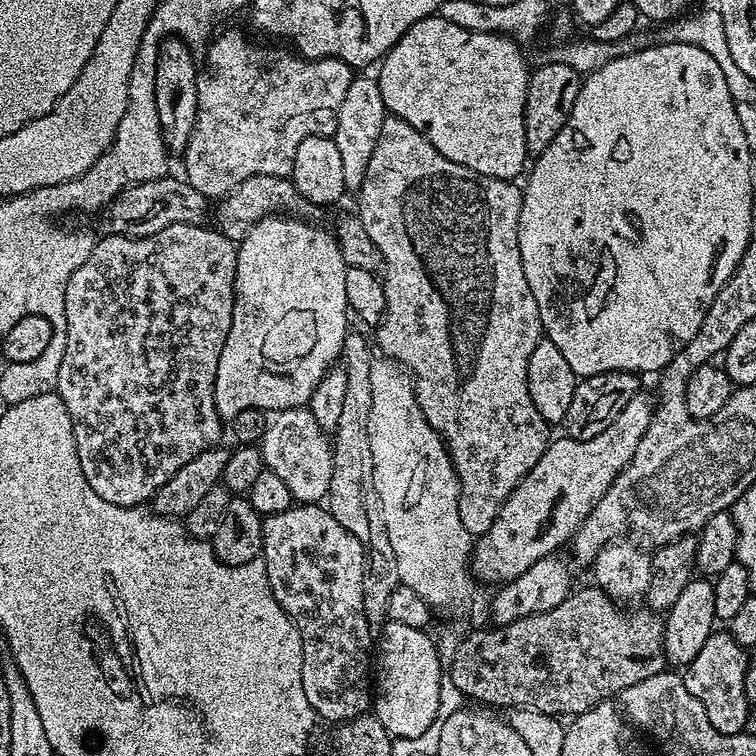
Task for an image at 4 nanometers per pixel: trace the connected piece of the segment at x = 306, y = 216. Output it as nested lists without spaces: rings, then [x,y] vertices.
[[[258,174],[254,178],[246,178],[246,182],[239,184],[233,192],[219,201],[214,208],[214,227],[226,238],[233,242],[239,242],[246,238],[246,234],[258,222],[262,222],[267,216],[282,216],[293,220],[305,222],[319,221],[321,205],[302,198],[298,186],[287,176],[275,176],[274,174]]]

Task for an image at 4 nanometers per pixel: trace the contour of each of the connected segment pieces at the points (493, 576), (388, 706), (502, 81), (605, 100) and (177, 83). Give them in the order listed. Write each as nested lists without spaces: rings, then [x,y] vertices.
[[[641,390],[626,402],[622,414],[602,430],[602,434],[597,434],[595,438],[589,440],[570,440],[567,438],[553,439],[548,448],[538,458],[538,462],[528,471],[526,478],[513,492],[508,495],[506,502],[500,507],[498,518],[494,518],[494,526],[486,530],[484,536],[475,541],[472,549],[472,558],[470,561],[470,572],[473,577],[480,580],[496,580],[495,582],[507,582],[538,562],[541,558],[555,553],[558,546],[567,545],[580,529],[580,524],[594,510],[594,506],[610,490],[614,478],[634,458],[634,450],[638,442],[642,442],[642,434],[652,421],[652,410],[654,407],[653,397],[646,394],[647,391]]]
[[[388,620],[387,623],[379,629],[378,632],[378,651],[374,656],[374,714],[378,718],[378,722],[382,722],[382,726],[386,726],[386,730],[393,738],[398,740],[409,740],[410,738],[418,738],[422,734],[426,734],[426,730],[430,730],[432,724],[437,723],[440,715],[440,682],[442,679],[442,657],[435,639],[431,640],[425,629],[415,628],[414,626],[402,626],[402,622],[394,622]]]
[[[439,14],[422,18],[414,22],[379,61],[378,79],[385,109],[410,122],[410,126],[422,133],[438,154],[450,158],[450,162],[458,162],[490,178],[515,181],[530,160],[524,125],[530,64],[524,61],[524,52],[519,47],[523,48],[513,37],[462,30],[462,26],[446,22]]]
[[[656,42],[651,46],[640,48],[637,52],[631,52],[625,56],[615,56],[612,60],[606,61],[601,68],[587,73],[580,85],[578,102],[574,102],[574,110],[570,110],[570,118],[566,122],[566,126],[562,126],[562,130],[558,130],[558,135],[554,137],[554,142],[550,142],[550,146],[546,146],[546,150],[542,150],[542,154],[531,161],[530,171],[527,173],[527,176],[529,175],[528,185],[525,183],[522,188],[524,197],[518,222],[518,250],[522,254],[522,270],[526,270],[526,282],[530,282],[530,290],[534,290],[534,302],[538,302],[538,314],[543,335],[550,342],[554,342],[554,346],[558,346],[558,351],[566,358],[566,363],[570,365],[570,370],[574,370],[577,378],[603,372],[659,373],[700,333],[702,318],[706,318],[706,314],[710,310],[710,302],[714,302],[718,290],[722,290],[724,283],[732,277],[742,254],[748,248],[750,226],[754,222],[754,216],[752,216],[752,152],[748,149],[748,136],[744,133],[744,124],[740,121],[739,111],[741,112],[741,109],[730,94],[730,86],[726,86],[726,74],[722,74],[722,66],[718,66],[718,62],[714,62],[714,58],[710,58],[710,54],[706,54],[706,50],[698,50],[698,46]]]
[[[169,36],[160,43],[158,50],[158,78],[154,80],[154,94],[158,97],[158,122],[162,122],[162,138],[169,153],[182,154],[194,134],[194,122],[198,118],[198,60],[195,60],[193,49],[188,47],[177,36]]]

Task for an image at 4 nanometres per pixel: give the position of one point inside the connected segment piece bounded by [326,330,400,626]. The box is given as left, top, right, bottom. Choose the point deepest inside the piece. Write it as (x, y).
(353, 499)

